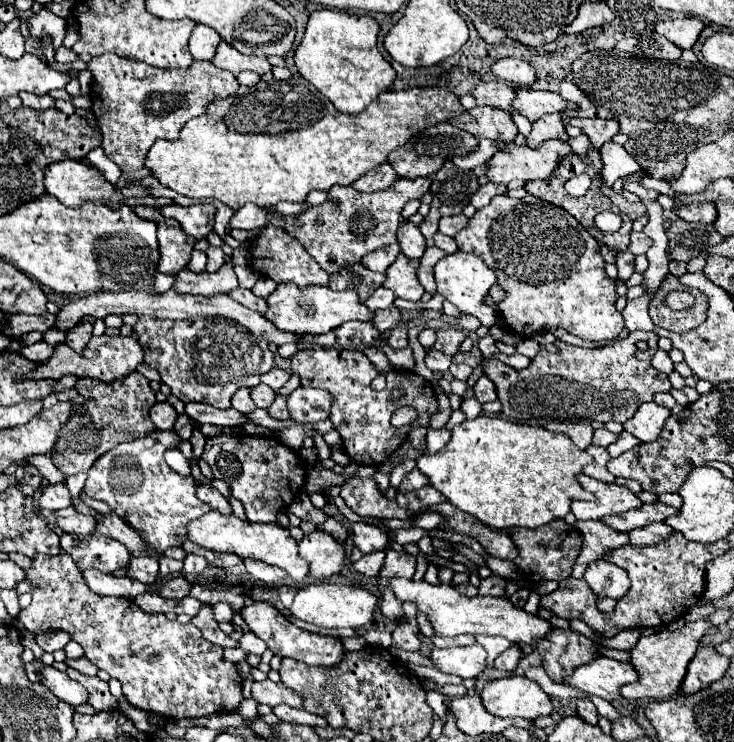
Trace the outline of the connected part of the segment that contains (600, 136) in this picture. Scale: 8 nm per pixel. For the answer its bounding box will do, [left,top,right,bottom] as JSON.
[568,118,618,148]

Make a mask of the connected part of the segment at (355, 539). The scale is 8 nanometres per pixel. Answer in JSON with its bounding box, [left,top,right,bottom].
[350,522,388,554]

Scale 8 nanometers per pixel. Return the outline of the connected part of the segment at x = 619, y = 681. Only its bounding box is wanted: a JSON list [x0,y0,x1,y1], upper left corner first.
[564,656,638,702]

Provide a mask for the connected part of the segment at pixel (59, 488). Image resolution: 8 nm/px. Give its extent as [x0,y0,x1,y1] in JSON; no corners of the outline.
[38,484,70,510]

